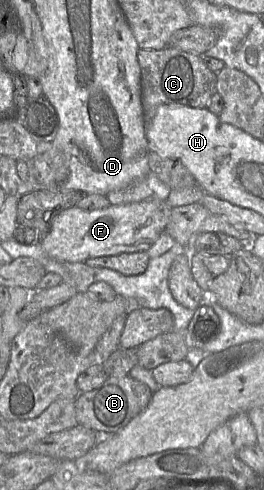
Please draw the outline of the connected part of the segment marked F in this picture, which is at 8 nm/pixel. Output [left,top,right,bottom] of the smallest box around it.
[40,199,171,263]

